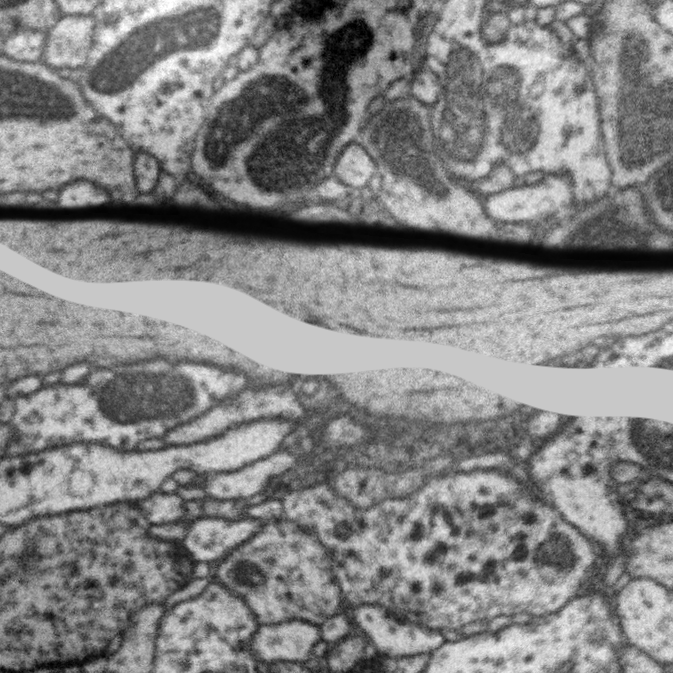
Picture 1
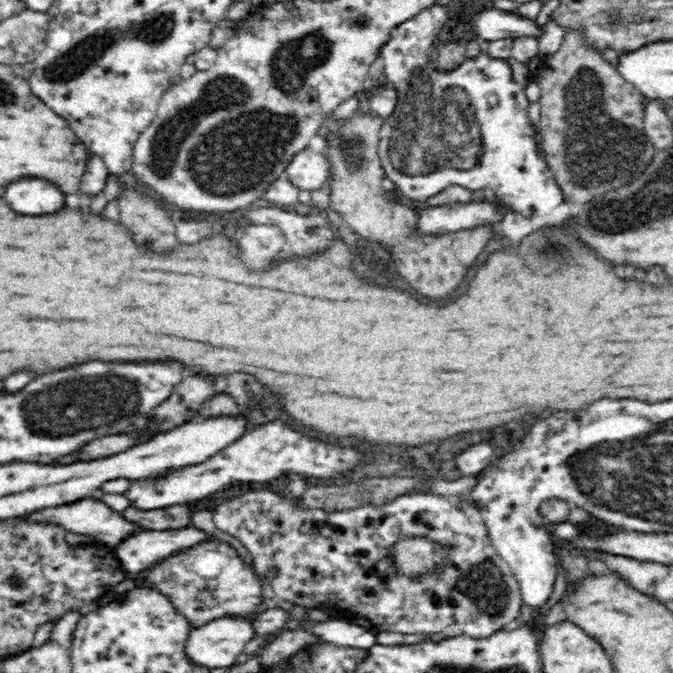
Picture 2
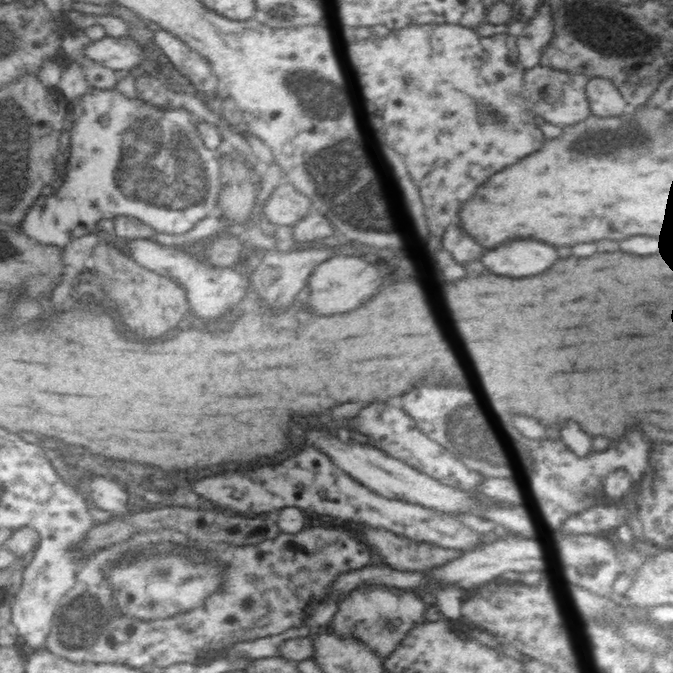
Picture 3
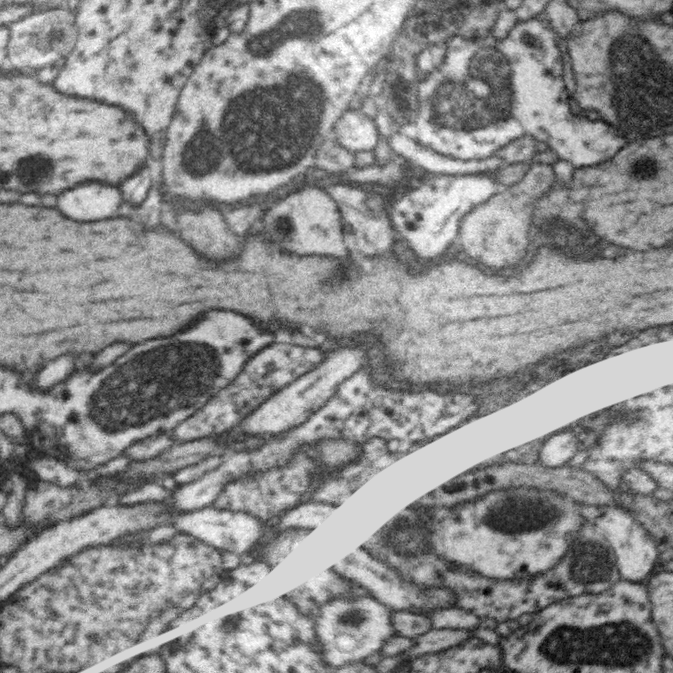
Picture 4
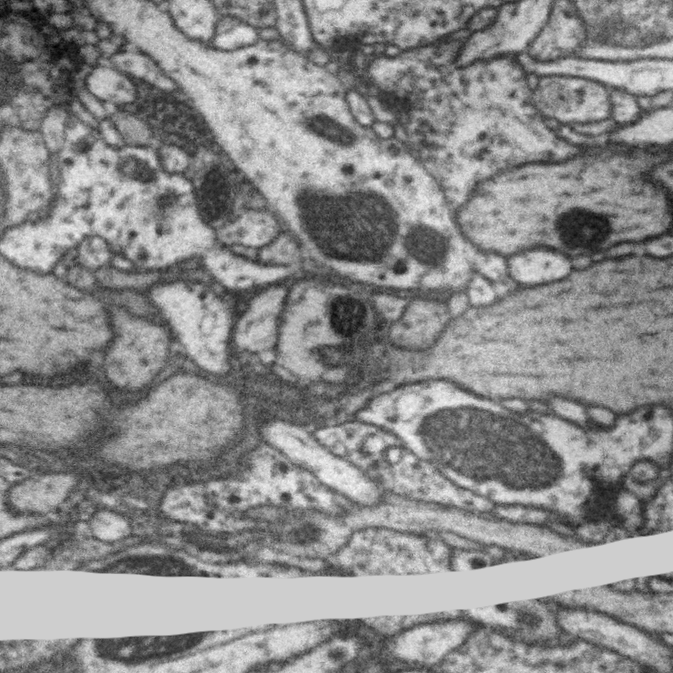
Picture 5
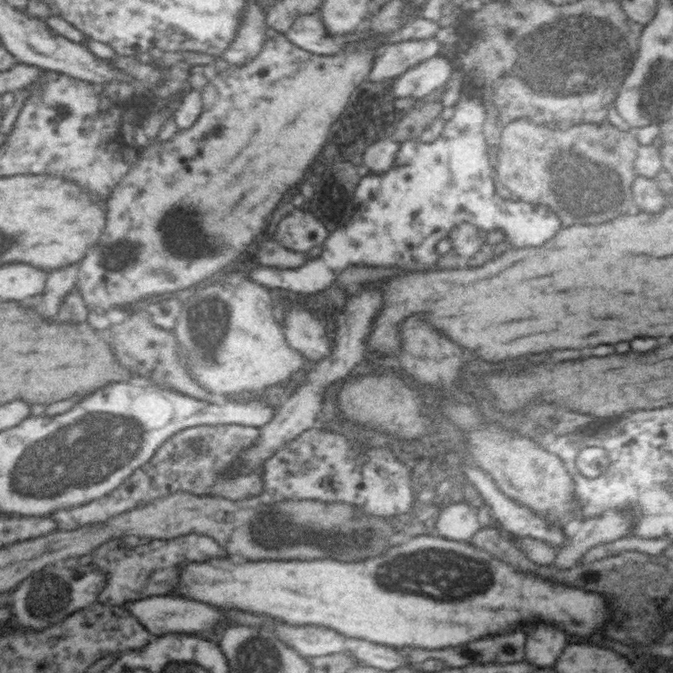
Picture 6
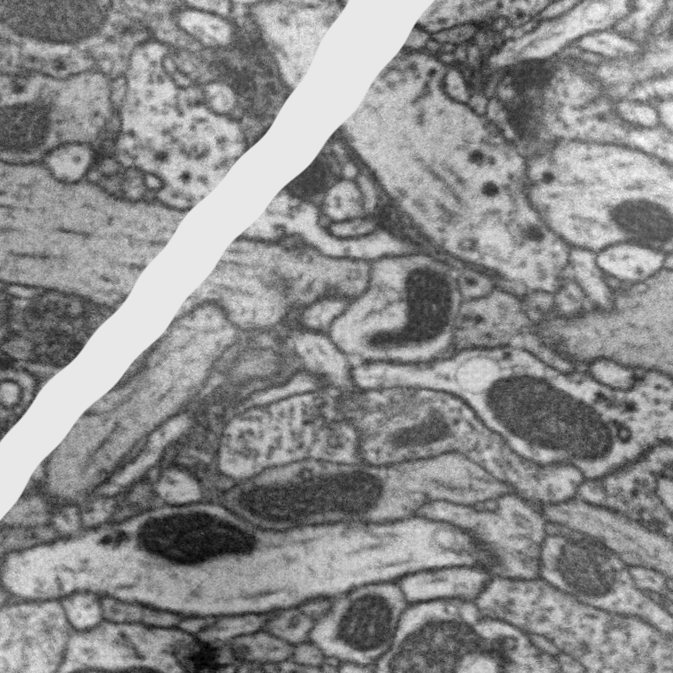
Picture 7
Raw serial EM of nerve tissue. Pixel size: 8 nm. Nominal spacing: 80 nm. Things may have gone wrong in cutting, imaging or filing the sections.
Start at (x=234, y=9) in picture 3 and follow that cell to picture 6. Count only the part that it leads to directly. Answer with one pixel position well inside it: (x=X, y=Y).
(x=346, y=5)

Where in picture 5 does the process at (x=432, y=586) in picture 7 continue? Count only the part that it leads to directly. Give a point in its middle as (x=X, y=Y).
(x=427, y=644)

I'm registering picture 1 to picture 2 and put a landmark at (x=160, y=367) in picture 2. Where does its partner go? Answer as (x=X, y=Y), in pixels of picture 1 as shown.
(x=221, y=355)

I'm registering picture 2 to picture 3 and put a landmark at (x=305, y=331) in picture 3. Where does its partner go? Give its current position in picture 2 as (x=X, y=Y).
(x=287, y=294)

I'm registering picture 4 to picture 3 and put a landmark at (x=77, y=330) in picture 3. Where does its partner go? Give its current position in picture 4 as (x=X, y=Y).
(x=566, y=251)

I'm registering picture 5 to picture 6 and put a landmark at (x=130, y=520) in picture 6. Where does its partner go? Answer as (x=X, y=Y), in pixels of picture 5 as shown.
(x=438, y=511)

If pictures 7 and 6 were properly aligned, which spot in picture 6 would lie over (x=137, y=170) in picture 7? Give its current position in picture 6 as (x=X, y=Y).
(x=469, y=230)

